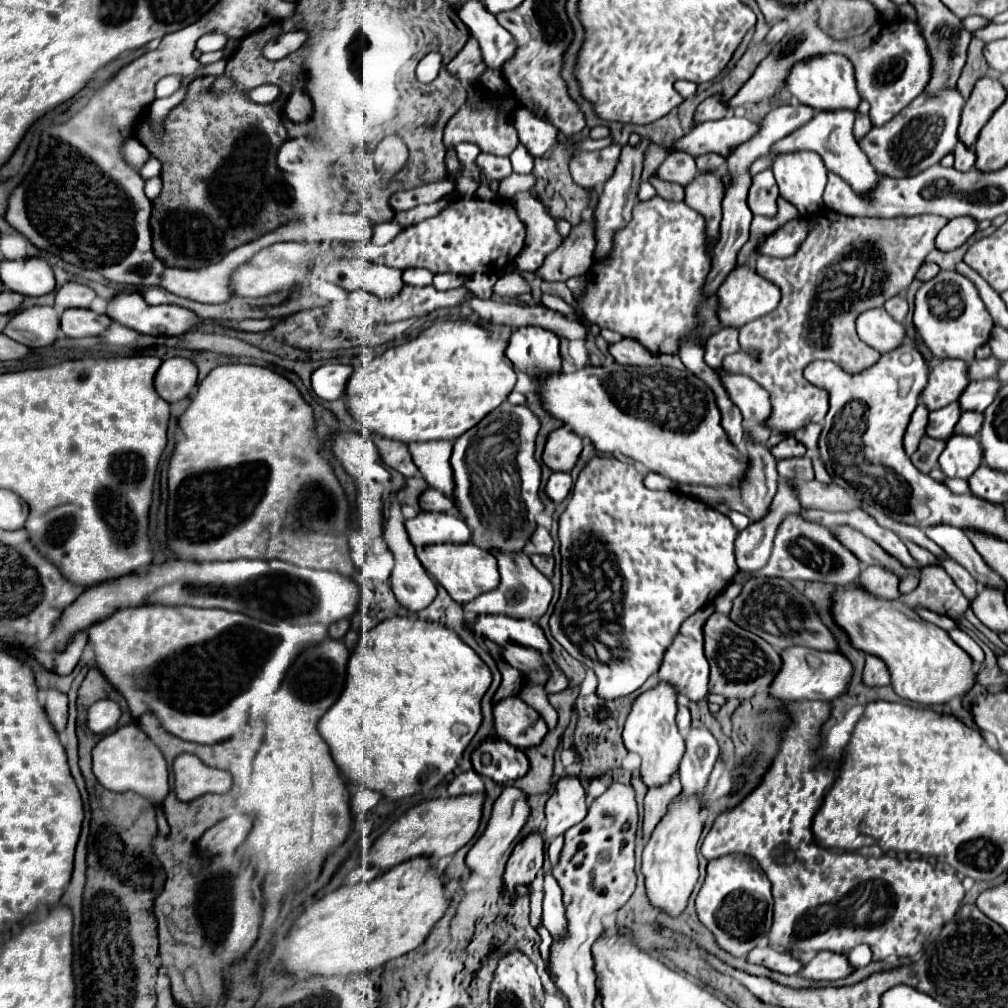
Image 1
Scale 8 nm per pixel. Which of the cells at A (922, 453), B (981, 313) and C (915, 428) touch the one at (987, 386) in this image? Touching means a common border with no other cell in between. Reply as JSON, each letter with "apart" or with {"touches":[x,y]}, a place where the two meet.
{"A":"apart","B":"apart","C":"apart"}

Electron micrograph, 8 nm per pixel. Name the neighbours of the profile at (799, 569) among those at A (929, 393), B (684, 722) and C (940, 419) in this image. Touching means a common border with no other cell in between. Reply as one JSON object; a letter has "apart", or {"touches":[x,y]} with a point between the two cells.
{"A":"apart","B":"apart","C":"apart"}

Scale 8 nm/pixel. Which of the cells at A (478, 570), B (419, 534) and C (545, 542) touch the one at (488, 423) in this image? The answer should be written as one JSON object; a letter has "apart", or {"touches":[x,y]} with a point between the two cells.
{"A":{"touches":[480,546]},"B":{"touches":[465,524]},"C":{"touches":[529,539]}}

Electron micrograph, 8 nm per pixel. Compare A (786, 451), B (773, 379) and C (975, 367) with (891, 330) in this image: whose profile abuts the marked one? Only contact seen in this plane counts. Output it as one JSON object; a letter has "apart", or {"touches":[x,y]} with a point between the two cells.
{"A":"apart","B":{"touches":[858,334]},"C":"apart"}

